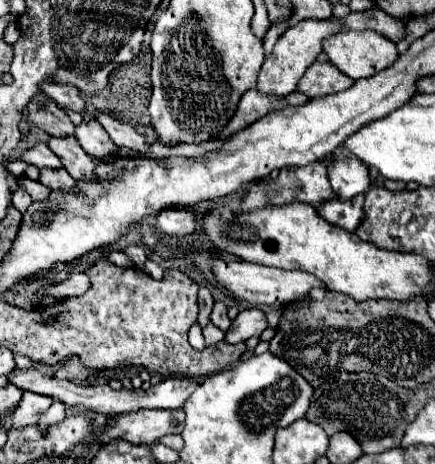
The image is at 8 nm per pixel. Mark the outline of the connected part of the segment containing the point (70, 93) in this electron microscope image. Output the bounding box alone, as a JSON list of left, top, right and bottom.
[41,84,93,122]

